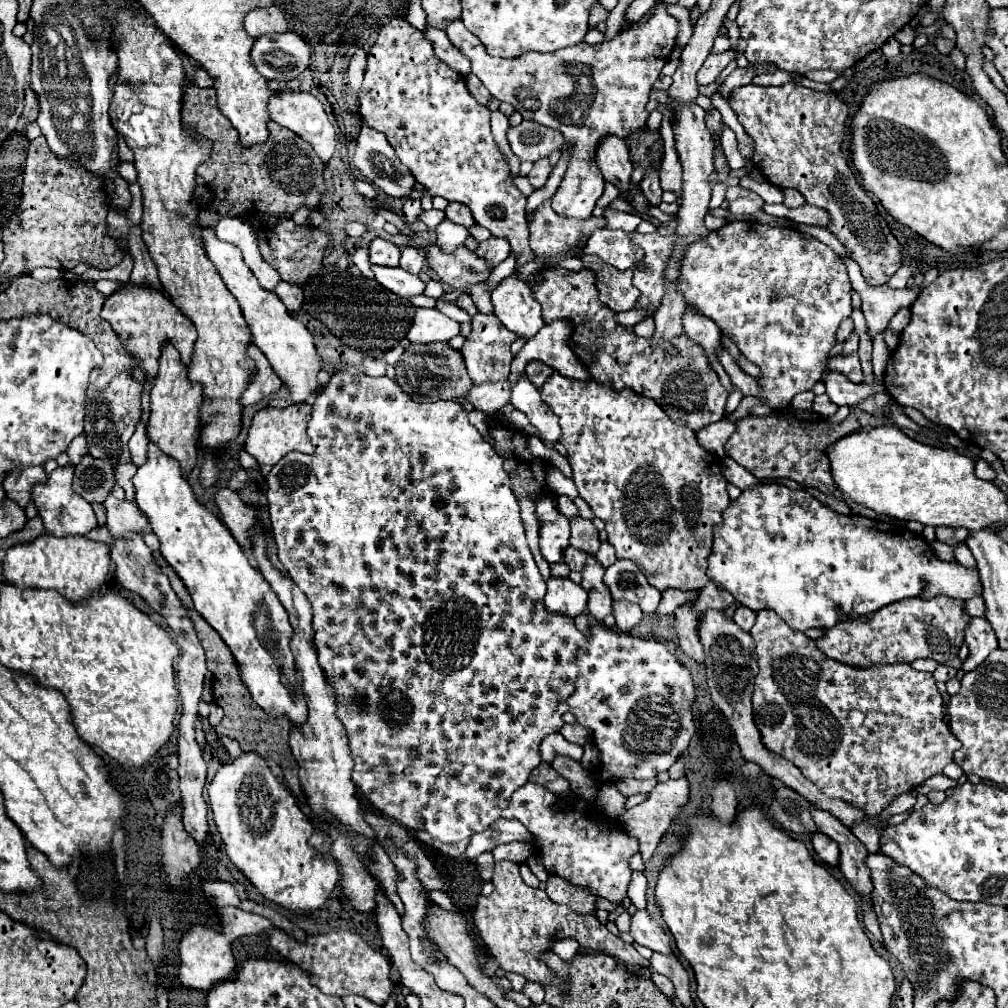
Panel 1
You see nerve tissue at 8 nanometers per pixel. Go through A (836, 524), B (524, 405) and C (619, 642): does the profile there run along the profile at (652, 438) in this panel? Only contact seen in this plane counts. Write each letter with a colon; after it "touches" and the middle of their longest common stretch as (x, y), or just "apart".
A: touches (712, 539)
B: touches (553, 412)
C: apart

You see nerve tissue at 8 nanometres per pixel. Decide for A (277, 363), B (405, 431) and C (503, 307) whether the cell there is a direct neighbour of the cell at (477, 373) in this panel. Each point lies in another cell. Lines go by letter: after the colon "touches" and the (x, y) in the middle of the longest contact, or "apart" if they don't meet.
A: apart
B: apart
C: touches (504, 326)

